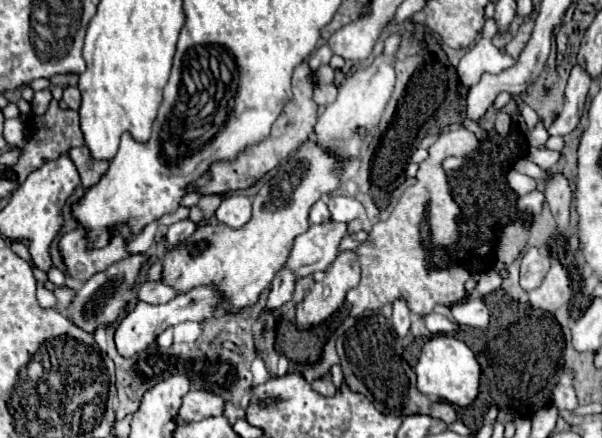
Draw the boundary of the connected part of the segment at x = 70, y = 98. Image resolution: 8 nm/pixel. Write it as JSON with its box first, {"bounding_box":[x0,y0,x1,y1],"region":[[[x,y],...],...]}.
{"bounding_box":[64,86,80,110],"region":[[[76,86],[64,88],[64,102],[66,102],[72,110],[78,110],[78,108],[80,108],[80,90],[78,90]]]}

